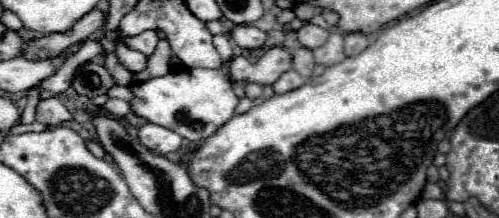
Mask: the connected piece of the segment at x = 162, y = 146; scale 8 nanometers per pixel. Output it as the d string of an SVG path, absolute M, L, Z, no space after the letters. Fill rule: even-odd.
M144 124L140 130L138 130L138 140L158 152L158 154L170 154L170 152L178 152L180 150L180 144L182 144L182 138L168 130L168 128L162 128L162 126L156 126L156 124Z

